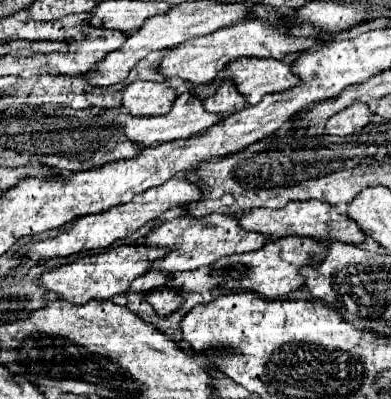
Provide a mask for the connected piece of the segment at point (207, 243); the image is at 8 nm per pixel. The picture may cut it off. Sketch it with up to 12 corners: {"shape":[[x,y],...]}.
{"shape":[[181,216],[143,240],[169,248],[151,270],[175,274],[257,250],[269,238],[235,216]]}

